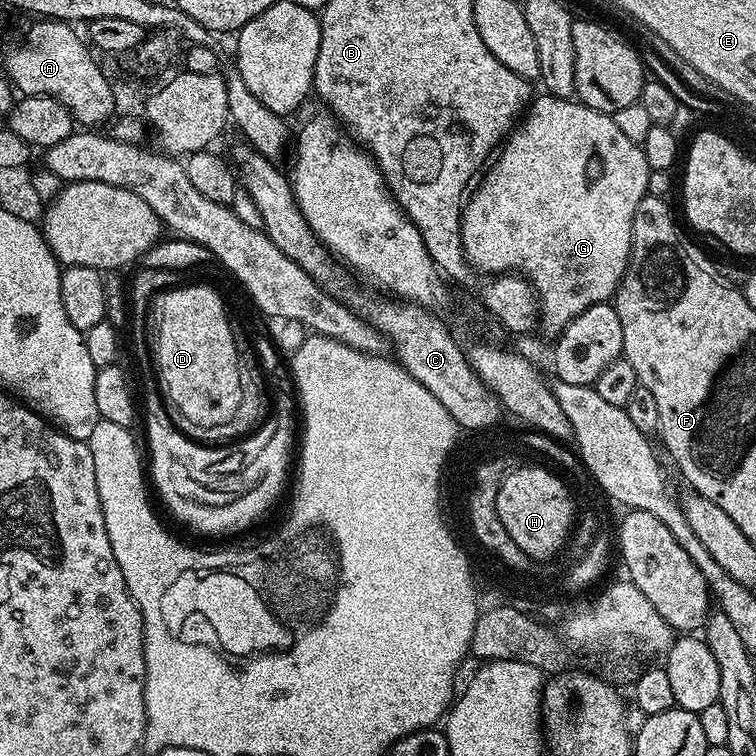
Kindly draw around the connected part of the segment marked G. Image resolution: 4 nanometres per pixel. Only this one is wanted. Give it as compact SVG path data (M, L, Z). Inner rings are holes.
M540 94L528 105L522 119L505 139L498 155L491 161L491 164L487 171L479 177L479 180L481 179L480 185L478 185L478 180L475 187L471 189L460 214L460 233L462 234L465 261L471 264L473 269L480 274L488 272L484 274L523 276L536 291L539 331L549 332L549 337L555 338L571 320L576 318L578 314L582 314L582 310L588 310L590 306L595 304L609 303L616 295L618 286L624 277L624 271L628 269L634 210L638 210L638 202L642 202L642 198L648 195L647 178L650 169L646 162L646 154L641 145L630 142L630 138L626 138L626 134L622 134L622 130L618 130L618 126L614 126L609 113L594 110L590 106L581 104L575 98L563 100L557 96Z

